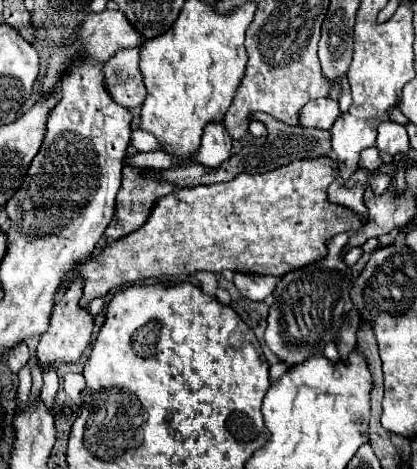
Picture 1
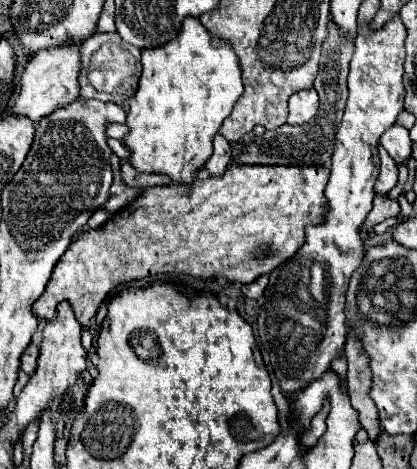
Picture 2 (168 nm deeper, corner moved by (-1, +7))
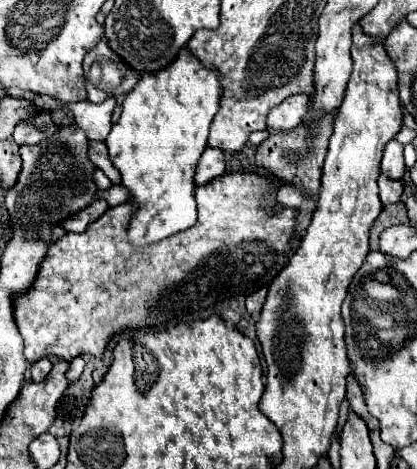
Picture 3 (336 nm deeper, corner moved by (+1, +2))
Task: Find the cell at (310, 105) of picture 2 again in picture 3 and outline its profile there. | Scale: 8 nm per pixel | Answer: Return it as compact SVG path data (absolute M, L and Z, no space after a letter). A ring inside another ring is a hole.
M293 95L287 97L281 105L273 107L267 117L269 131L289 131L297 127L307 111L307 103L309 103L307 95Z

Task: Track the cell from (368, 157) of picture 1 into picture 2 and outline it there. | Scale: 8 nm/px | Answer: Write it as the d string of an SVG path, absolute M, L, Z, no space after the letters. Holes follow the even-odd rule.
M379 146L379 158L381 158L381 172L377 176L375 190L377 194L383 196L397 184L397 164L395 160L391 160L391 156L387 156L387 150L381 146Z

